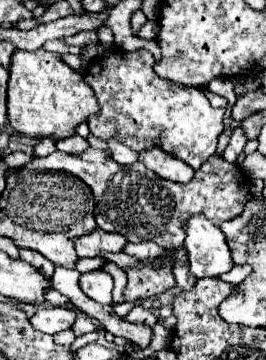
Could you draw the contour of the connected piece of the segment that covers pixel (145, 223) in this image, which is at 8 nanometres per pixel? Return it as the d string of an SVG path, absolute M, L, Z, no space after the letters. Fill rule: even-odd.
M86 148L78 156L70 156L64 152L52 152L46 158L34 158L28 170L60 170L68 172L92 190L96 198L94 204L94 220L104 232L118 232L126 236L128 242L144 242L152 240L160 248L182 248L184 246L184 222L192 214L204 214L214 226L238 216L246 202L250 200L250 180L242 176L242 170L236 164L228 164L222 156L210 158L202 168L194 172L194 178L186 184L170 182L158 178L154 172L144 168L140 162L134 164L118 164L104 150Z

